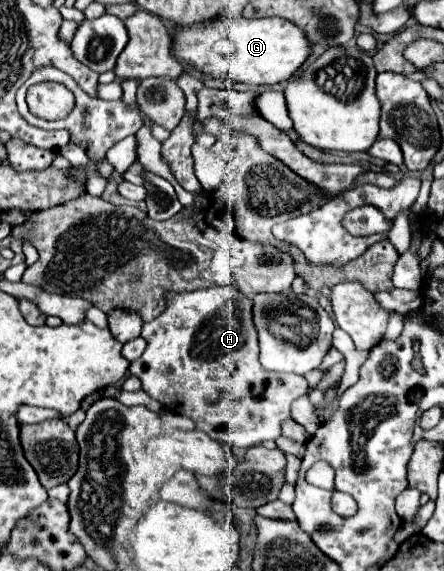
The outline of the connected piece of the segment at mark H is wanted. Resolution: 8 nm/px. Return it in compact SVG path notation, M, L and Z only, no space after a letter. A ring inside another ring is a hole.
M236 286L168 294L164 314L142 326L142 338L148 346L144 354L130 364L130 374L138 376L142 388L152 398L160 400L166 410L192 418L198 430L218 442L248 448L264 440L276 440L280 436L280 424L290 416L290 404L308 390L304 376L274 374L260 366L258 340L252 324L252 300L238 292Z

